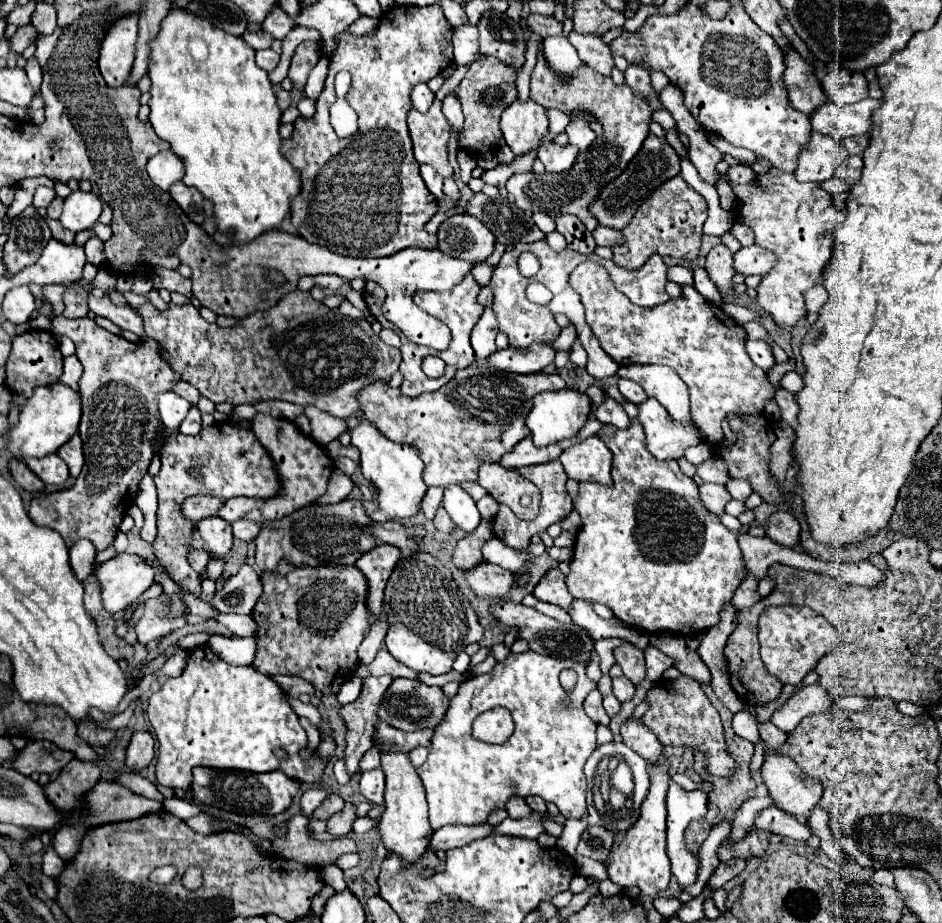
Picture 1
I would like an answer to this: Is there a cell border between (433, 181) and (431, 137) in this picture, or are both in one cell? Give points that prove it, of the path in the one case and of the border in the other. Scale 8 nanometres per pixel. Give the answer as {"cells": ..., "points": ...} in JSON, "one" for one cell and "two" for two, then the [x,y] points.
{"cells":"two","points":[[420,165],[428,164],[429,166],[432,166],[437,171],[437,174],[440,174],[444,179]]}

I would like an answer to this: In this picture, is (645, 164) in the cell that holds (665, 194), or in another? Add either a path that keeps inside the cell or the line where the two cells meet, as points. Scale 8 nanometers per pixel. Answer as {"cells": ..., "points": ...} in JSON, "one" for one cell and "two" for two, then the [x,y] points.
{"cells":"two","points":[[619,231],[629,224],[637,208],[663,182],[667,182],[667,180],[680,175]]}

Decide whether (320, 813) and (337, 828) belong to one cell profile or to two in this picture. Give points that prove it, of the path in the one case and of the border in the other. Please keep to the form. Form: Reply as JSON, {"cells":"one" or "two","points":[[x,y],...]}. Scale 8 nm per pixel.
{"cells":"two","points":[[326,821],[331,816],[337,814],[337,812],[341,812],[346,802]]}

